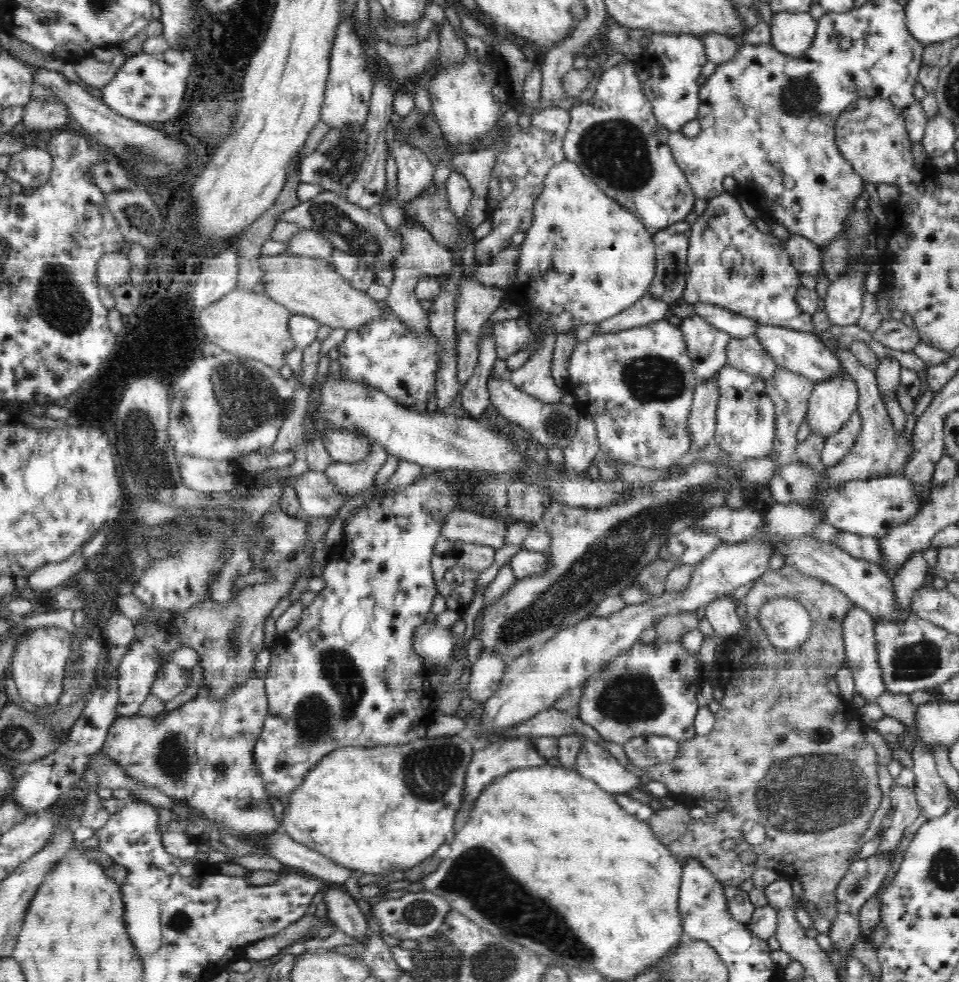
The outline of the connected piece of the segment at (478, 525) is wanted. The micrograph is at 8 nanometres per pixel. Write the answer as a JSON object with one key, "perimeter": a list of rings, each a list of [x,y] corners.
{"perimeter":[[[456,509],[448,514],[444,522],[442,538],[501,549],[506,545],[507,529],[484,516]]]}

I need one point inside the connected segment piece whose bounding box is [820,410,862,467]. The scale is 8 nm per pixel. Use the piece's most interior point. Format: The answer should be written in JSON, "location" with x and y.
{"location":[836,447]}

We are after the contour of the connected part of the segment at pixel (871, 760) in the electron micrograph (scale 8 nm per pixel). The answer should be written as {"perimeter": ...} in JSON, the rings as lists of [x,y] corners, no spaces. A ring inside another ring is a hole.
{"perimeter":[[[786,565],[780,568],[780,570],[769,570],[769,572],[766,572],[761,578],[758,578],[744,590],[743,596],[744,606],[746,606],[746,619],[741,621],[739,631],[731,636],[727,640],[726,645],[722,647],[722,652],[726,654],[723,660],[726,660],[730,664],[730,668],[734,668],[734,670],[723,672],[717,682],[717,685],[722,688],[725,695],[722,696],[719,702],[719,709],[715,712],[715,725],[712,728],[712,732],[701,737],[696,736],[692,740],[679,741],[678,754],[674,760],[655,764],[649,769],[644,769],[644,772],[648,778],[662,782],[672,794],[676,794],[678,796],[678,804],[682,804],[683,802],[686,802],[686,804],[700,804],[702,809],[708,810],[710,818],[714,818],[718,812],[722,812],[726,808],[732,814],[730,818],[718,820],[718,822],[706,820],[702,824],[700,824],[700,821],[696,824],[696,820],[692,820],[689,823],[686,832],[667,846],[671,850],[671,853],[679,859],[679,863],[682,866],[688,862],[688,858],[695,858],[697,862],[705,866],[714,875],[714,878],[718,882],[721,882],[723,887],[726,885],[739,887],[742,882],[752,878],[752,874],[754,874],[756,868],[775,870],[783,878],[796,879],[798,882],[801,882],[803,896],[802,900],[797,903],[797,908],[801,908],[802,904],[805,904],[805,906],[814,905],[814,908],[818,910],[816,912],[818,914],[817,918],[824,918],[824,920],[833,922],[837,914],[836,897],[833,895],[835,889],[840,884],[841,878],[848,872],[850,865],[859,859],[858,850],[856,850],[858,848],[858,842],[860,842],[860,838],[866,832],[868,824],[870,824],[870,820],[873,819],[875,812],[879,809],[880,801],[882,800],[882,790],[878,785],[876,750],[866,740],[864,737],[865,733],[862,729],[867,716],[856,712],[840,694],[833,694],[827,684],[830,680],[834,680],[836,672],[845,665],[846,651],[843,639],[843,620],[852,609],[856,608],[856,604],[852,603],[840,590],[834,589],[832,585],[814,581],[813,578],[805,577],[804,574],[798,574],[794,569],[788,569]],[[775,599],[790,599],[800,602],[801,607],[809,613],[809,620],[812,621],[812,630],[809,631],[808,638],[800,648],[796,648],[792,652],[789,652],[789,650],[778,650],[775,646],[772,646],[762,627],[762,623],[759,621],[760,612],[764,608],[764,605],[768,605]],[[746,820],[754,820],[754,822],[758,822],[758,824],[761,824],[765,828],[767,835],[762,844],[752,845],[744,839],[742,825]],[[726,838],[738,840],[737,847],[731,850],[722,849],[720,842],[726,840]],[[742,852],[754,852],[756,854],[756,862],[753,865],[744,864],[740,859]]]}

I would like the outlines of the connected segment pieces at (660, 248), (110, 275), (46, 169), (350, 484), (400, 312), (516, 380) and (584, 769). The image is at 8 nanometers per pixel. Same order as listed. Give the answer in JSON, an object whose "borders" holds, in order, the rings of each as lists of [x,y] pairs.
{"borders":[[[[674,225],[653,233],[655,276],[648,295],[664,299],[668,304],[675,303],[684,296],[685,267],[690,239],[684,232],[678,232]]],[[[125,252],[104,254],[97,264],[99,286],[113,291],[120,284],[129,282],[131,265]]],[[[26,147],[10,155],[5,173],[23,188],[38,188],[50,180],[52,167],[52,155],[46,148]]],[[[372,442],[366,460],[345,465],[333,461],[325,473],[341,496],[350,499],[350,496],[355,497],[362,489],[373,484],[376,472],[388,457],[387,450],[377,442]]],[[[422,223],[402,224],[400,233],[403,240],[403,249],[395,260],[393,269],[396,272],[396,276],[394,282],[389,286],[389,295],[385,302],[388,303],[387,308],[392,309],[396,316],[406,323],[407,329],[411,330],[411,333],[414,333],[414,335],[428,335],[426,330],[429,329],[430,325],[429,317],[425,310],[426,304],[416,298],[414,288],[418,284],[419,279],[425,276],[441,276],[456,265],[462,269],[462,276],[464,276],[462,260],[455,262],[450,249],[438,244],[438,241],[432,237],[432,233],[427,231]]],[[[546,330],[544,342],[539,344],[530,360],[520,368],[508,370],[507,377],[514,386],[530,396],[545,403],[558,403],[561,400],[565,387],[556,385],[550,367],[556,336],[552,330]]],[[[596,742],[582,743],[577,750],[576,762],[574,769],[580,773],[580,777],[584,777],[585,780],[590,780],[593,784],[596,784],[598,788],[602,789],[606,793],[624,794],[629,793],[636,788],[642,788],[644,784],[640,782],[640,777],[628,763],[622,764],[618,761],[618,758],[614,756],[610,751],[604,750]]]]}

